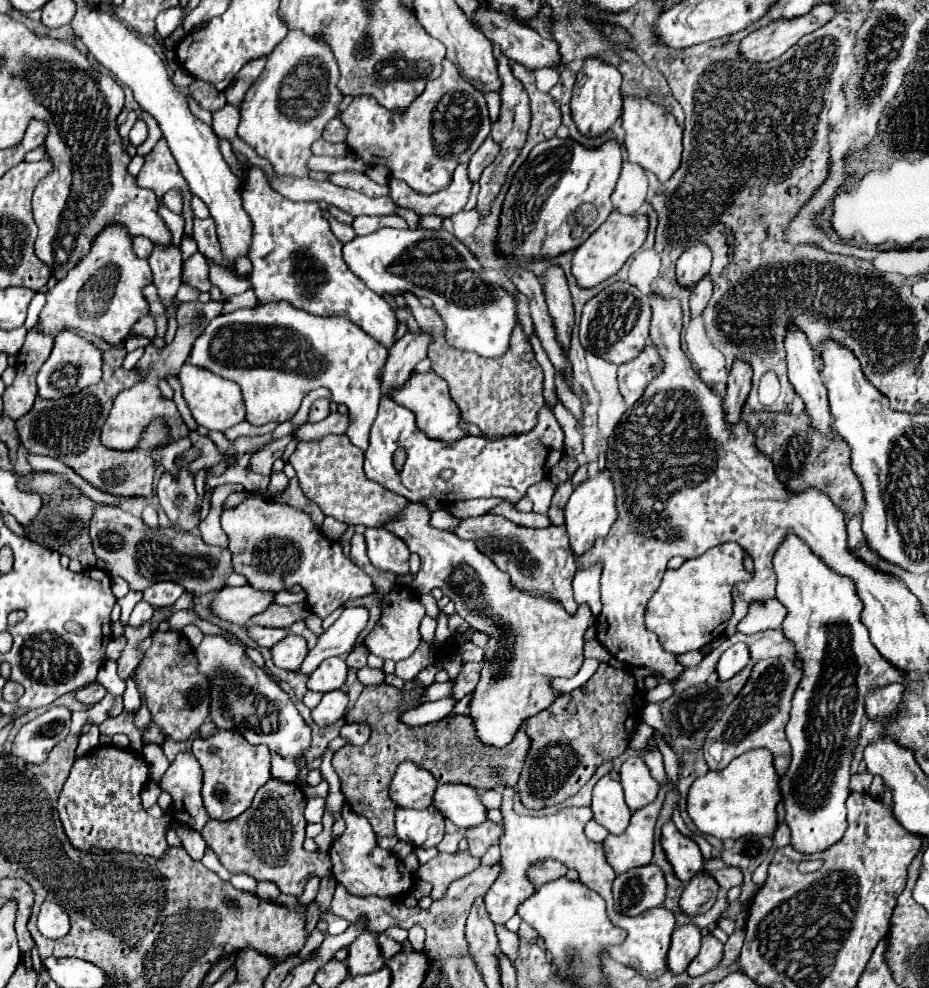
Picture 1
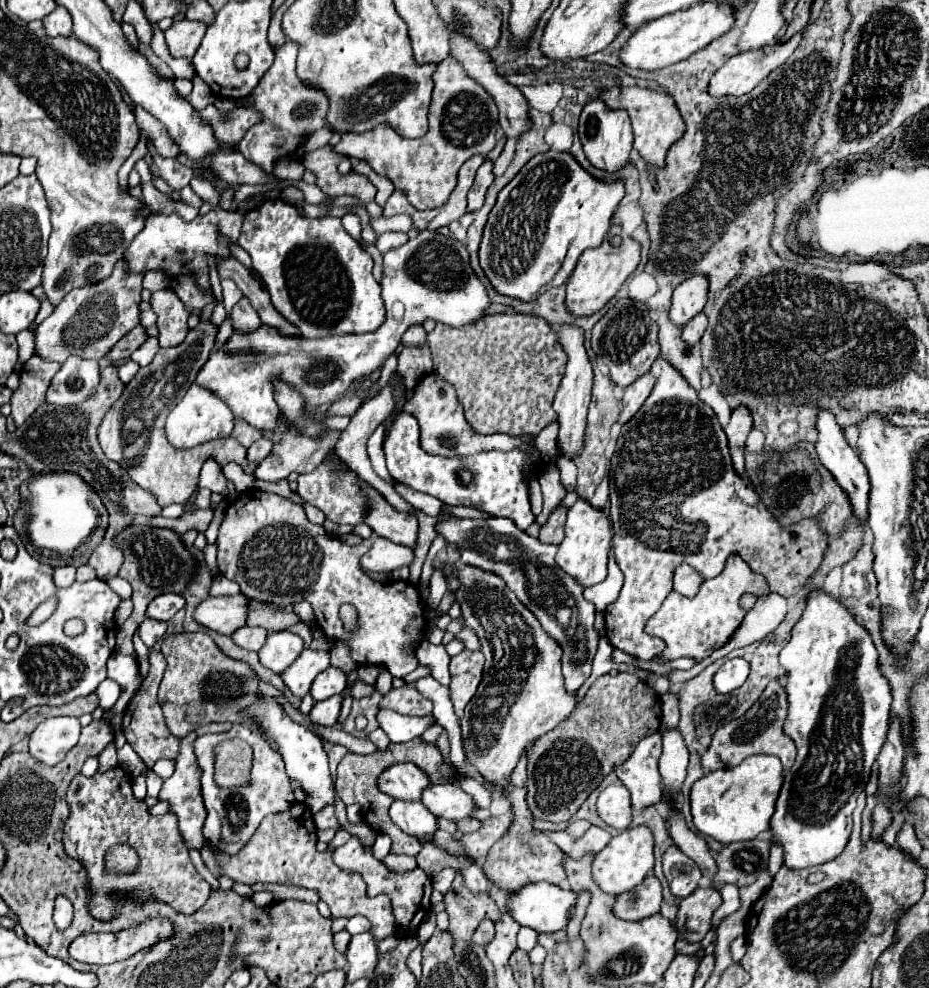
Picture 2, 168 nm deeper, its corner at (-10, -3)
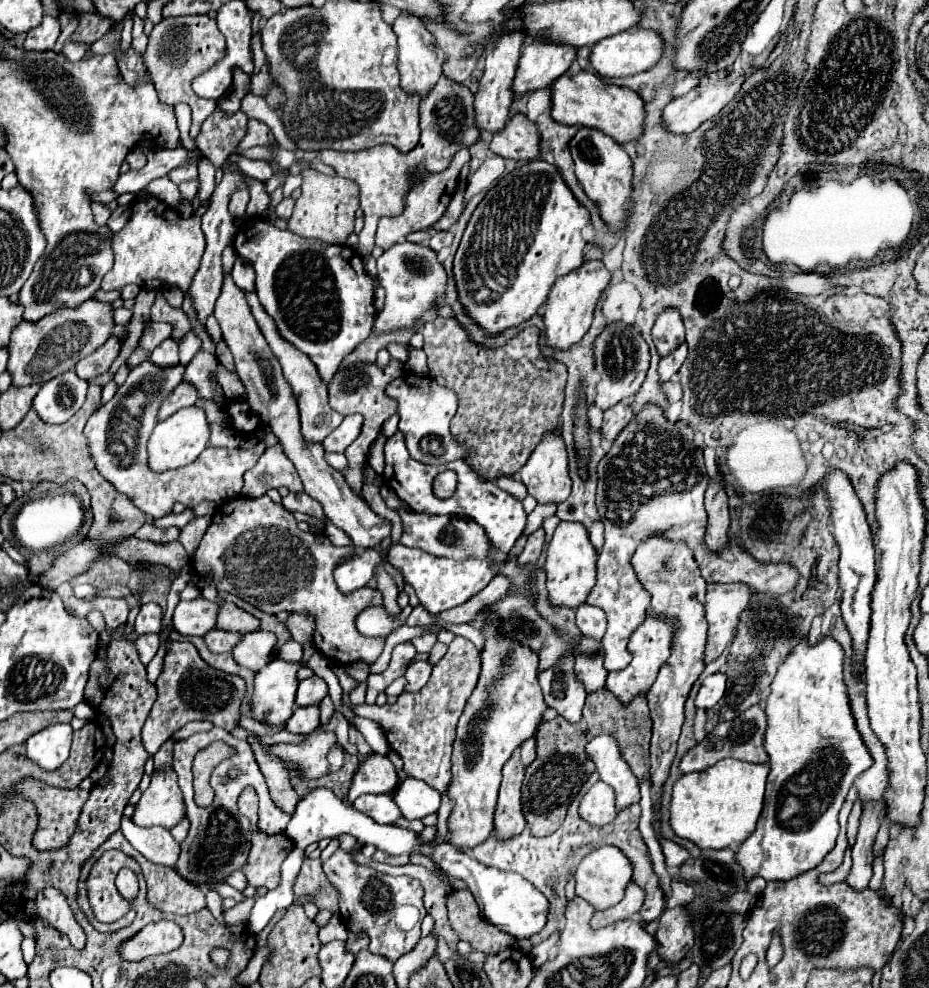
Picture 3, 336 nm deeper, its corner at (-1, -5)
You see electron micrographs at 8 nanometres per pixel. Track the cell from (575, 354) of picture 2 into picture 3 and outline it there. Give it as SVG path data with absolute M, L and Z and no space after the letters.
M560 430L544 436L522 466L520 480L538 504L560 504L570 496L568 452Z

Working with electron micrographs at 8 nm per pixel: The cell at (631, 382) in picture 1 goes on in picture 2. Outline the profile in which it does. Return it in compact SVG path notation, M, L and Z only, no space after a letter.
M645 372L643 376L639 376L633 384L629 384L625 388L625 396L621 400L623 410L619 414L619 424L625 424L629 418L633 418L633 414L643 406L643 402L647 400L647 396L651 394L655 386L655 376L649 372Z

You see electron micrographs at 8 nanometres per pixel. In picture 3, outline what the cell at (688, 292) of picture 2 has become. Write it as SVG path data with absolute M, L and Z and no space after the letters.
M668 308L664 310L664 314L658 316L652 328L652 340L660 358L668 356L684 342L684 324L674 308Z

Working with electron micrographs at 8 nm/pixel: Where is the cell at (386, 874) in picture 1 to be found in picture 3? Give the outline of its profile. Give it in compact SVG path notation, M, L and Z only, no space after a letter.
M336 850L336 854L322 864L330 884L338 890L340 916L350 932L366 932L370 936L368 950L390 958L392 962L410 952L420 940L420 922L426 916L422 896L424 890L418 880L408 876L390 876L374 868L352 862L350 854Z

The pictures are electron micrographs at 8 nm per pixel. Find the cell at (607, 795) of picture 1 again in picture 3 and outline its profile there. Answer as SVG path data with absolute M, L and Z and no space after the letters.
M596 782L582 798L578 814L592 826L604 826L616 818L614 792L604 782Z

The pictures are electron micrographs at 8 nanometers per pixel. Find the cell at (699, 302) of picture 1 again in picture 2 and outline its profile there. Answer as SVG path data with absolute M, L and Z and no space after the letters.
M699 312L697 316L693 316L693 318L685 324L685 328L683 328L683 340L685 340L687 344L695 344L695 342L703 336L705 328L707 328L707 316L705 316L705 312Z

